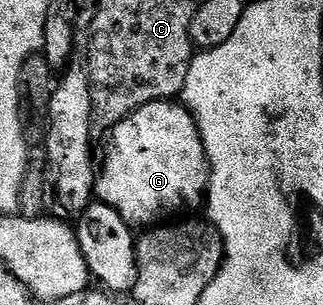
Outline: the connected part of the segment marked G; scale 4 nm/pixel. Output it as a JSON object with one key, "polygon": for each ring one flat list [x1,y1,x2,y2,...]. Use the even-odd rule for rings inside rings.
{"polygon":[[171,99,168,101,153,101,152,103,148,103,144,107,140,107,135,113,132,115,128,115,128,119,124,119,119,125,115,127,115,129,109,130,108,137,110,137,110,142,106,145,106,162,101,162,100,165,100,172,97,174,96,177,96,197,99,202,103,205,107,205,108,207,112,207,113,209,118,212,119,215,121,215,124,220,126,221,126,224,131,227,139,227,138,225,142,225,141,227,154,227,157,226,159,223,166,223,169,222,171,219,177,218,179,215,177,213,182,213,186,209,186,201,190,205,198,205,207,200,208,194,210,192,210,161,206,157,206,148,204,147,204,143,202,142,202,136,200,135,200,131,198,130,198,125,194,121,194,116,190,114,190,110,186,108,185,104,179,103,177,100]]}

